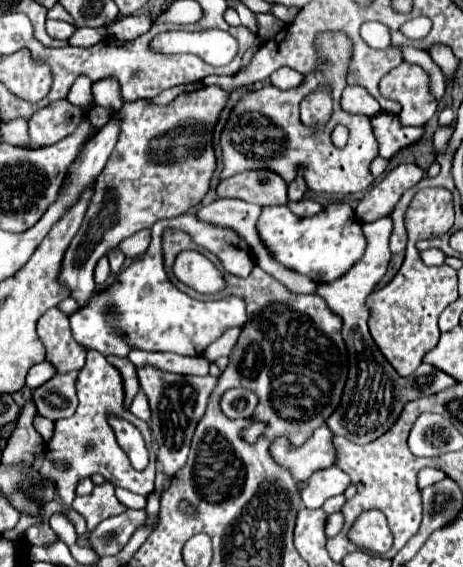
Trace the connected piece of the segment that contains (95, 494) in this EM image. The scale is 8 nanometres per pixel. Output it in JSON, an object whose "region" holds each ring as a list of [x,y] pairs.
{"region":[[[104,483],[94,487],[94,491],[86,497],[76,497],[72,503],[72,509],[78,511],[88,525],[88,531],[92,531],[100,521],[120,515],[126,511],[126,505],[122,505],[114,495],[114,485]]]}

